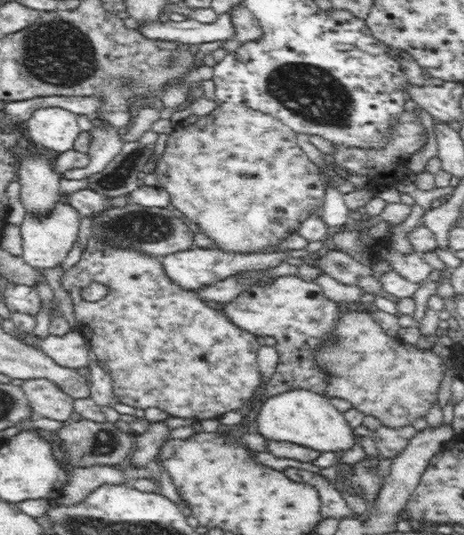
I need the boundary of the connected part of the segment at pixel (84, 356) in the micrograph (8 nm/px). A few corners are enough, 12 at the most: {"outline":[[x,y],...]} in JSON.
{"outline":[[78,329],[50,334],[38,347],[66,368],[89,369],[89,342]]}

